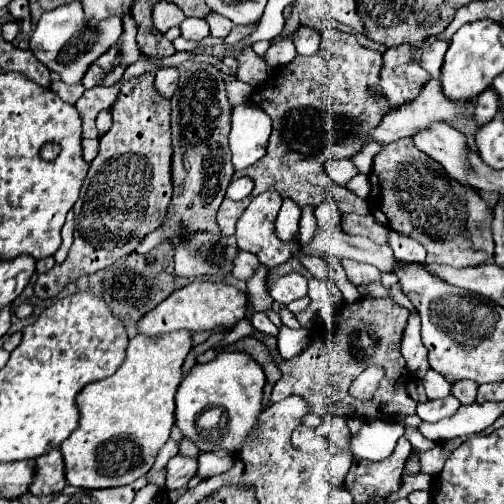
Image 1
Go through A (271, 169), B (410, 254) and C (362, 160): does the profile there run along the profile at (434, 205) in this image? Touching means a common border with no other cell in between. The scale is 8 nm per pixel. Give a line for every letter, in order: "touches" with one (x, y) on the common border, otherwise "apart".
A: touches (367, 206)
B: touches (412, 239)
C: touches (372, 160)

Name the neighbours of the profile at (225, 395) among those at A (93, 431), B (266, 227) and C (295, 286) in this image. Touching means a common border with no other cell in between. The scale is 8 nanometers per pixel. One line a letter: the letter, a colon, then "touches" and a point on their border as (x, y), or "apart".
A: touches (174, 399)
B: apart
C: apart

